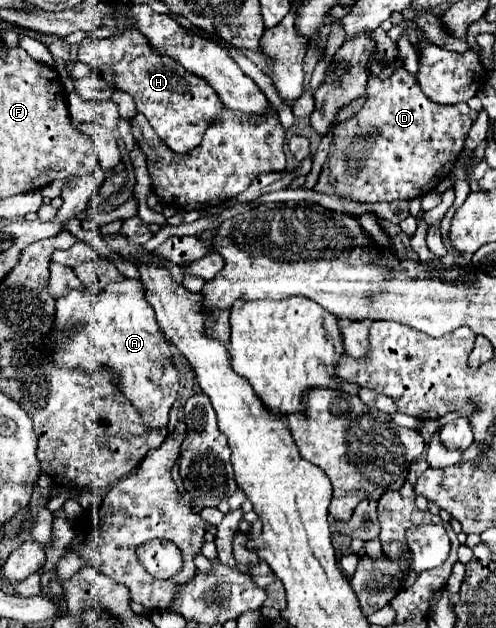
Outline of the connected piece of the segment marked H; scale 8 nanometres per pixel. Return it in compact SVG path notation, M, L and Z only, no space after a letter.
M124 31L114 39L82 43L78 49L78 61L90 65L108 85L114 85L114 89L132 95L138 113L148 119L158 137L176 153L194 149L202 141L208 121L222 109L216 91L204 79L192 75L174 59L156 55L138 31Z

